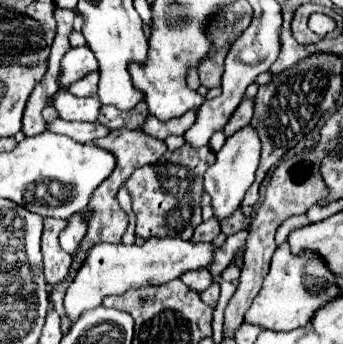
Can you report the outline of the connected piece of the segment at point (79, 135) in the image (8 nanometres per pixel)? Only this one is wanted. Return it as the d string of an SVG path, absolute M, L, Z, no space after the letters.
M61 118L53 120L47 130L57 132L57 134L67 134L69 138L73 138L77 142L93 142L93 140L97 140L97 138L101 138L101 136L111 132L107 126L103 126L99 122L95 122L95 124L81 124L81 122L65 122Z

